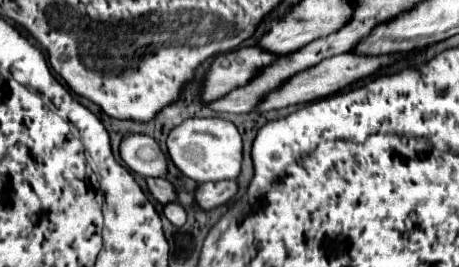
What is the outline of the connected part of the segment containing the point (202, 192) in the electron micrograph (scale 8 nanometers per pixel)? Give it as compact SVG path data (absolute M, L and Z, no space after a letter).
M218 181L218 183L200 183L194 191L196 205L204 211L218 207L226 203L230 197L234 197L238 185L236 181Z

